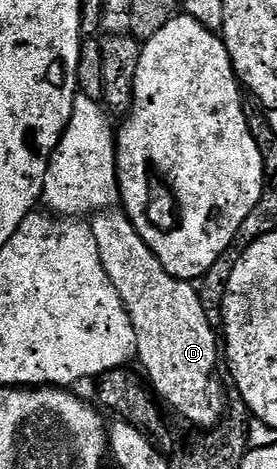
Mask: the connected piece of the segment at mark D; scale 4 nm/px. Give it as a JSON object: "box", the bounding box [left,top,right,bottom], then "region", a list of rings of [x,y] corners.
{"box":[94,210,226,429],"region":[[[125,210],[95,212],[94,236],[102,264],[116,285],[122,303],[138,332],[140,355],[150,362],[154,379],[170,394],[170,403],[190,423],[201,429],[213,429],[223,422],[226,395],[222,392],[222,375],[218,372],[220,335],[210,324],[210,315],[198,296],[193,282],[177,279],[165,268],[156,253],[140,237]]]}

